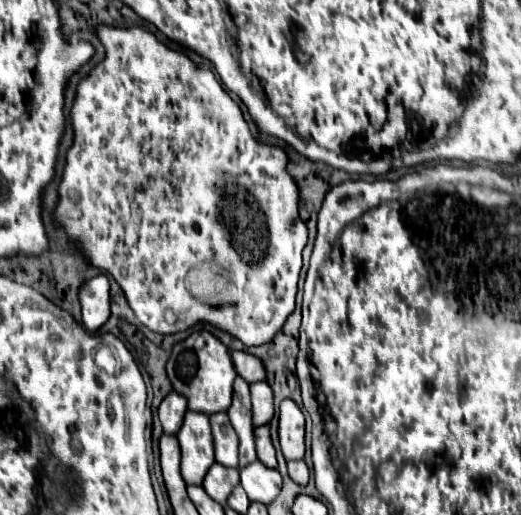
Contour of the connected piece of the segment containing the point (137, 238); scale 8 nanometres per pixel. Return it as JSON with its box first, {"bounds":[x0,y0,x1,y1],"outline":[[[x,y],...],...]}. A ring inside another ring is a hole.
{"bounds":[56,27,308,345],"outline":[[[102,27],[98,31],[104,47],[106,47],[106,59],[78,85],[76,103],[72,107],[72,123],[76,131],[76,143],[68,151],[68,161],[64,169],[64,177],[60,183],[62,201],[60,207],[56,207],[56,221],[60,221],[68,235],[74,239],[80,239],[84,245],[86,255],[90,257],[92,265],[108,271],[114,275],[114,279],[120,283],[130,307],[134,309],[140,323],[150,327],[158,333],[178,333],[188,327],[192,327],[198,321],[212,323],[220,327],[222,331],[238,337],[244,345],[262,345],[268,343],[284,325],[288,315],[294,311],[296,301],[296,287],[298,277],[302,269],[302,249],[308,239],[308,229],[298,217],[298,191],[294,179],[286,173],[286,153],[280,147],[270,147],[260,143],[252,137],[248,123],[244,121],[244,115],[240,107],[230,99],[230,95],[222,89],[222,85],[216,81],[214,73],[210,69],[196,67],[186,55],[176,53],[168,47],[164,47],[150,31],[144,31],[140,27],[134,29],[118,29],[118,27]],[[214,259],[214,263],[222,263],[228,271],[234,271],[234,279],[238,279],[238,289],[250,289],[250,303],[232,303],[232,305],[218,305],[210,307],[208,303],[198,301],[190,291],[186,291],[186,271],[194,267],[194,263],[204,263]]]}

